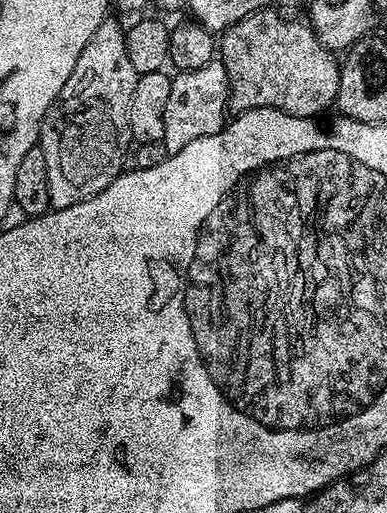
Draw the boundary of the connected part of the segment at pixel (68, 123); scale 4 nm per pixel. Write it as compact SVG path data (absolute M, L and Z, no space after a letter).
M107 16L100 28L92 32L92 40L84 44L84 52L80 52L80 60L76 60L76 68L72 68L68 84L64 84L60 96L46 111L42 126L38 130L37 145L44 152L44 164L48 167L48 196L51 207L55 210L80 204L104 192L104 188L108 188L108 184L112 184L112 180L116 180L116 176L123 173L128 162L128 151L132 146L130 105L132 92L136 92L138 73L128 61L126 30L117 20L119 21L117 17Z

